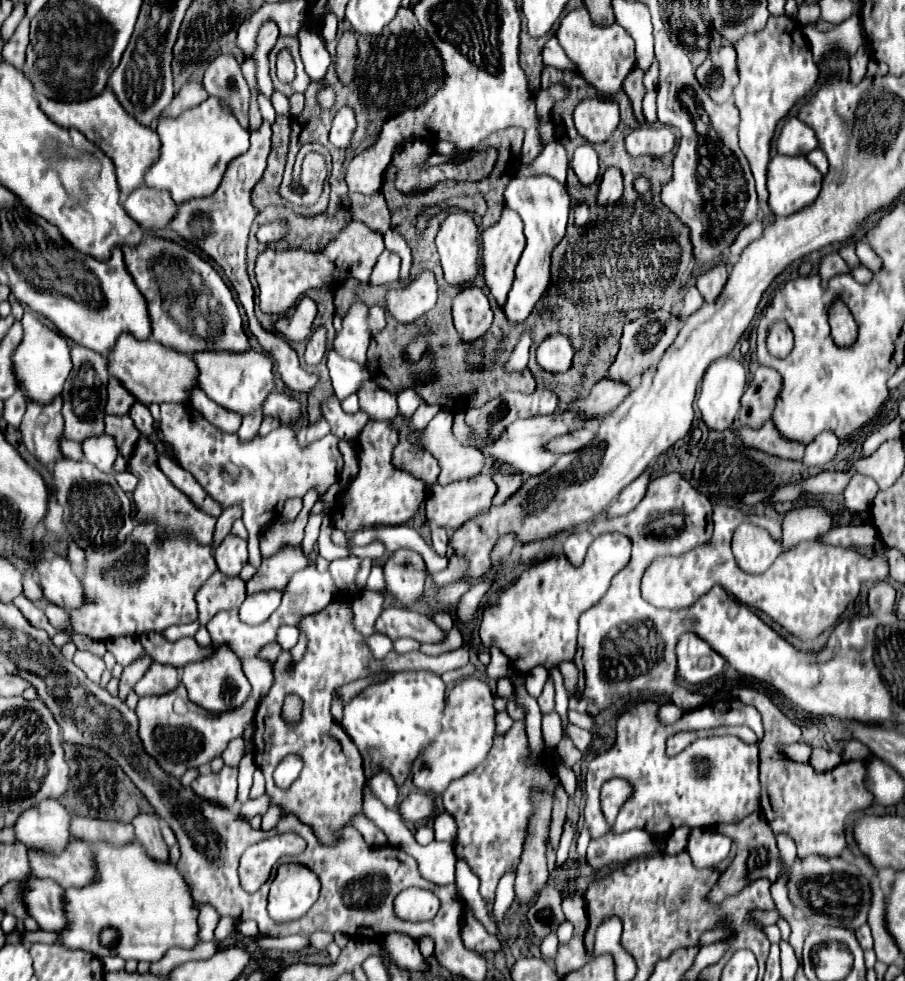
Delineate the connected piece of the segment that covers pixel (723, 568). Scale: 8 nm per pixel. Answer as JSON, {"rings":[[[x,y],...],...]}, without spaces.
{"rings":[[[716,504],[712,515],[712,540],[680,556],[656,558],[642,576],[640,590],[644,600],[656,608],[682,610],[690,608],[714,584],[722,584],[730,594],[736,596],[738,602],[766,612],[788,632],[802,638],[816,638],[824,628],[830,628],[838,622],[838,616],[852,600],[856,600],[866,580],[875,583],[888,578],[886,556],[882,560],[882,556],[876,552],[870,558],[864,558],[852,548],[824,546],[816,540],[802,542],[796,546],[796,550],[782,554],[764,574],[748,574],[740,570],[730,548],[732,534],[742,524],[742,518],[744,514],[738,508]]]}

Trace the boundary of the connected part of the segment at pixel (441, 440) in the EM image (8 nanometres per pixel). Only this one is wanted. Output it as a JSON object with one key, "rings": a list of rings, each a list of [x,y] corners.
{"rings":[[[442,408],[432,422],[424,428],[424,444],[430,454],[438,461],[440,474],[438,484],[448,484],[452,480],[476,476],[486,470],[486,460],[476,448],[466,448],[456,442],[450,432],[454,414]]]}

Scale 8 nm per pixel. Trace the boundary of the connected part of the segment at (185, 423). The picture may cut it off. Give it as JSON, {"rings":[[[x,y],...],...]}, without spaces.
{"rings":[[[160,404],[160,410],[162,410],[160,430],[162,430],[164,438],[170,444],[174,444],[174,452],[180,460],[180,466],[184,470],[192,472],[192,476],[202,484],[202,488],[224,508],[234,502],[242,504],[242,510],[244,510],[242,518],[244,518],[244,526],[248,531],[247,549],[250,552],[248,562],[256,568],[262,562],[259,546],[260,530],[276,518],[274,512],[280,512],[286,498],[304,498],[304,494],[310,490],[316,490],[318,496],[322,496],[328,492],[328,488],[332,484],[336,484],[340,480],[344,460],[338,450],[338,438],[334,434],[328,434],[308,446],[300,446],[296,442],[294,430],[280,426],[280,428],[272,430],[268,436],[254,436],[252,440],[240,440],[238,434],[226,434],[226,432],[218,430],[200,412],[188,408],[186,404]]]}

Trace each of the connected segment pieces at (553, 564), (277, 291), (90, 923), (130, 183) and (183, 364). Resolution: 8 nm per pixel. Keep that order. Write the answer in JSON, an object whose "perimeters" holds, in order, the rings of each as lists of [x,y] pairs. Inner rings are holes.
{"perimeters":[[[[612,532],[596,538],[582,566],[572,566],[564,554],[526,568],[516,584],[502,590],[494,604],[482,610],[480,640],[486,648],[498,646],[512,662],[514,670],[526,674],[534,666],[558,666],[562,660],[572,660],[576,652],[578,616],[594,606],[608,590],[610,580],[630,560],[630,542],[626,536]]],[[[350,222],[318,252],[310,252],[304,248],[290,248],[280,252],[264,250],[258,256],[254,270],[260,288],[260,310],[268,314],[282,314],[290,310],[296,298],[300,298],[306,290],[336,288],[350,278],[368,284],[372,268],[376,264],[376,256],[380,256],[384,248],[382,235],[372,232],[366,224]]],[[[134,840],[124,846],[114,846],[108,842],[94,842],[92,844],[94,864],[96,864],[96,882],[84,886],[84,888],[66,888],[64,890],[64,916],[66,926],[58,930],[58,944],[66,946],[68,950],[84,950],[90,952],[96,958],[104,958],[114,952],[114,956],[120,956],[124,960],[146,960],[156,962],[164,956],[168,948],[192,948],[198,944],[198,908],[196,900],[192,896],[192,890],[188,888],[188,882],[184,876],[180,876],[178,868],[168,862],[158,862],[150,858],[144,848]],[[104,928],[112,928],[118,932],[118,938],[108,948],[100,944],[100,932]]],[[[104,88],[104,92],[94,96],[92,100],[80,100],[80,102],[60,102],[60,100],[50,100],[46,96],[38,96],[38,104],[40,110],[48,114],[48,118],[54,124],[62,128],[76,128],[88,140],[92,140],[96,146],[102,148],[102,152],[116,166],[116,180],[122,196],[128,196],[132,190],[136,190],[142,184],[144,172],[158,158],[158,148],[160,148],[158,134],[132,120],[132,116],[128,116],[128,112],[120,108],[120,102],[116,100],[110,88]]],[[[118,336],[116,344],[112,346],[112,352],[106,356],[108,360],[108,372],[110,376],[116,376],[132,396],[136,396],[138,402],[150,404],[150,402],[186,402],[188,388],[196,380],[196,364],[188,354],[168,350],[156,340],[136,340],[134,336]]]]}

